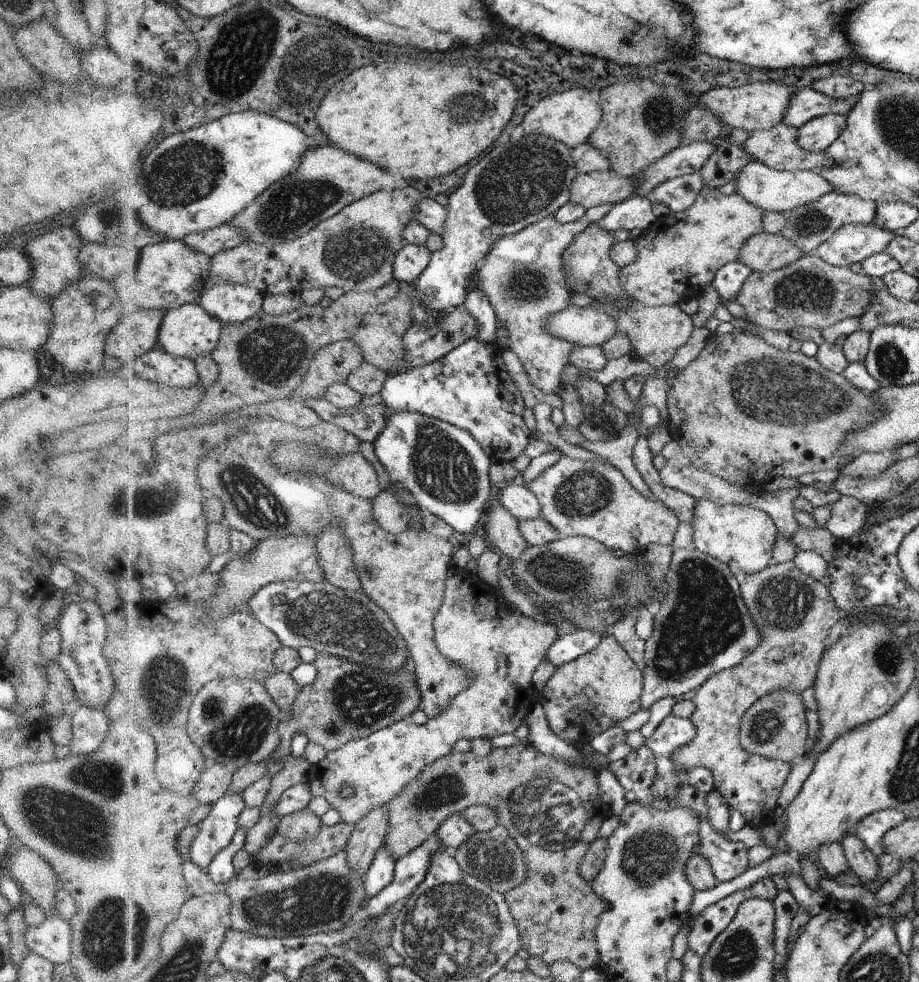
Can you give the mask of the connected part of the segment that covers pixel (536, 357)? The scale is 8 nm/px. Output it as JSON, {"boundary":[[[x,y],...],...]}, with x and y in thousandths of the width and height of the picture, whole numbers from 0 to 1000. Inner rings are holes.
{"boundary":[[[603,219],[596,220],[561,238],[540,244],[524,272],[516,277],[520,291],[527,295],[538,316],[542,332],[550,332],[553,338],[552,356],[563,362],[581,395],[594,402],[607,402],[614,395],[614,375],[619,372],[618,363],[625,354],[629,354],[629,350],[601,342],[595,328],[600,322],[620,312],[619,301],[625,300],[625,295],[614,277],[612,261],[627,239],[637,233],[635,222],[612,227]]]}

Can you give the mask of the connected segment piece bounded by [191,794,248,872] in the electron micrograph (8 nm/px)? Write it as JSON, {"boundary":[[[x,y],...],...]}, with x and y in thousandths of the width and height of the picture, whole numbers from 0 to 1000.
{"boundary":[[[254,809],[243,812],[238,817],[235,817],[226,832],[217,840],[218,848],[210,856],[208,862],[208,874],[212,880],[215,880],[220,886],[229,886],[229,880],[233,878],[233,874],[248,864],[255,856],[257,847],[261,845],[261,833],[263,829],[270,824],[268,819],[267,809]]]}

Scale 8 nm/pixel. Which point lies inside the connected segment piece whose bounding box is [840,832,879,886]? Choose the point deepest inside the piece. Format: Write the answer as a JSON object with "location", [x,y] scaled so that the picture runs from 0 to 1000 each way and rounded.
{"location":[934,873]}

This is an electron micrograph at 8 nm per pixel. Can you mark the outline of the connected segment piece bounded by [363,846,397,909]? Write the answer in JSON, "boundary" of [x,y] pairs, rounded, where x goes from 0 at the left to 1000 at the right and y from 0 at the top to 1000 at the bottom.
{"boundary":[[[420,862],[413,864],[409,869],[404,887],[397,893],[397,898],[400,906],[399,916],[396,916],[395,926],[403,921],[403,916],[411,908],[416,908],[420,902],[423,902],[429,895],[429,886],[432,876],[424,872],[424,868],[420,866]]]}

